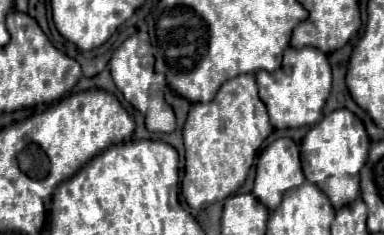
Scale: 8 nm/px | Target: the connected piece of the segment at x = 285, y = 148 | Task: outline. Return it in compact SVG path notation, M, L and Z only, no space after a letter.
M284 137L276 139L262 151L252 193L272 211L278 207L288 189L294 189L304 181L306 177L302 175L300 149L292 139Z

